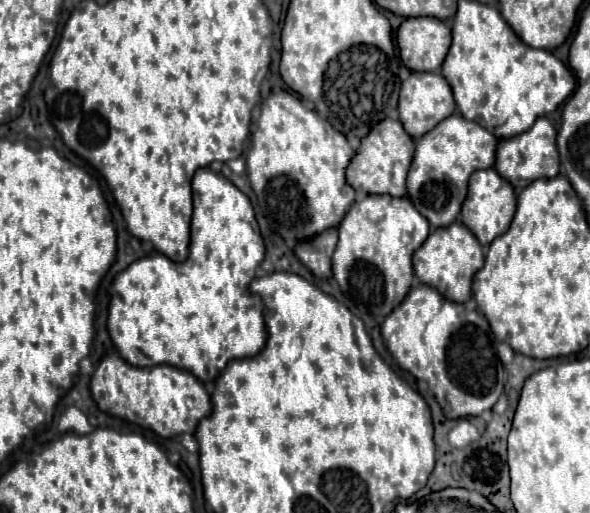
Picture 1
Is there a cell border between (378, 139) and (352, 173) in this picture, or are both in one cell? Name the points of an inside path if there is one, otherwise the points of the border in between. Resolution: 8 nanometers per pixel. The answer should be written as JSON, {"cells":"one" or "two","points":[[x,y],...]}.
{"cells":"one","points":[[367,144]]}

